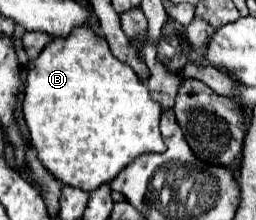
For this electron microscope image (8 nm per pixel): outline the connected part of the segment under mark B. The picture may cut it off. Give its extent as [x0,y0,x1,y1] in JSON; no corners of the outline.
[23,26,165,192]

